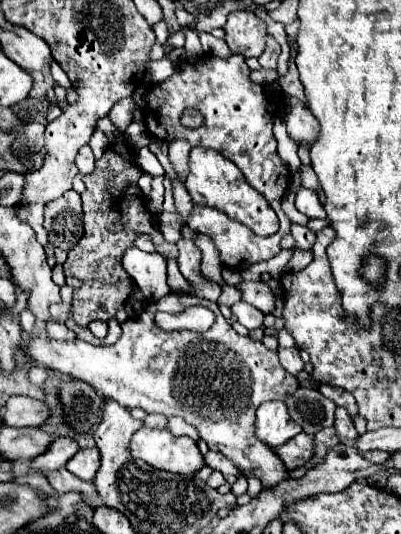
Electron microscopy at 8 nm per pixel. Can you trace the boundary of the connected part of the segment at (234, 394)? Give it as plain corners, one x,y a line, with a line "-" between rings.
172,293
160,301
148,303
146,309
138,317
128,317
126,323
122,325
122,335
114,345
94,347
80,339
56,341
50,337
32,335
28,339
28,343
24,345
24,353
44,367
50,367
54,371
70,375
76,381
88,383
90,387
94,387
94,391
98,391
98,395
102,395
104,399
114,399
118,405
122,405
126,409
138,407
138,409
144,409
146,413
162,413
166,417
172,417
172,415
182,417
186,423
190,423
198,429
200,437
208,443
208,447
212,451
222,451
222,455
226,455
238,467
238,471
242,475
252,473
254,477
258,477
264,489
272,489
280,481
286,481
286,479
302,477
306,468
311,468
312,465
321,462
328,451
340,443
334,426
325,427
314,435
314,457
308,463
308,467
306,465
296,471
286,471
286,467
282,467
282,459
278,459
274,455
274,451
270,447
266,447
266,443
262,443
256,437
256,433
254,433
254,423
256,423
254,417
256,415
254,413
266,401
284,399
286,395
292,395
298,389
296,377
280,367
276,351
266,349
262,345
262,341
256,341
248,335
238,335
232,329
232,325
222,317
216,303
212,303
212,301
198,301
198,303
202,307
208,307
216,315
214,325
208,331
204,331
202,335
194,333
194,331
162,331
156,325
154,315
158,311
170,311
170,313
182,311
182,295

